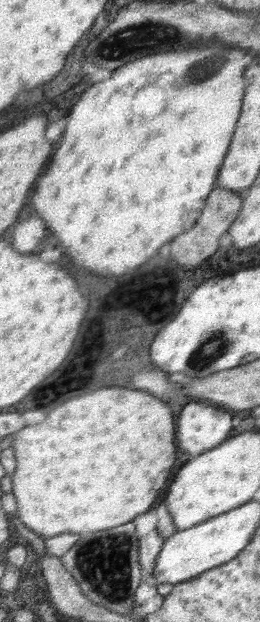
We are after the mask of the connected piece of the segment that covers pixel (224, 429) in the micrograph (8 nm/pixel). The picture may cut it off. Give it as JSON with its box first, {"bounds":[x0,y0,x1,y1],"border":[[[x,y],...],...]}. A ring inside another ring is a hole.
{"bounds":[178,401,232,456],"border":[[[204,401],[188,402],[178,419],[178,442],[190,456],[222,444],[232,430],[232,416]]]}

